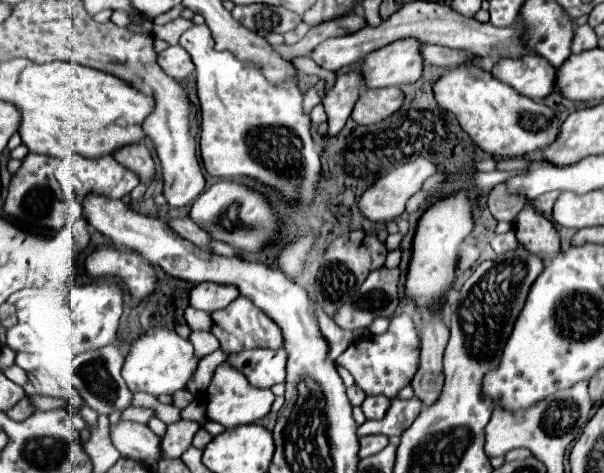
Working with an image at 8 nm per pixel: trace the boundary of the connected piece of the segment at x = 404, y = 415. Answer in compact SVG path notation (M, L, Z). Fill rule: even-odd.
M409 398L409 400L393 400L391 408L387 410L387 416L383 420L367 420L363 426L359 426L357 434L367 436L367 434L385 434L385 436L401 436L403 430L407 430L415 416L421 412L423 404L419 398Z

